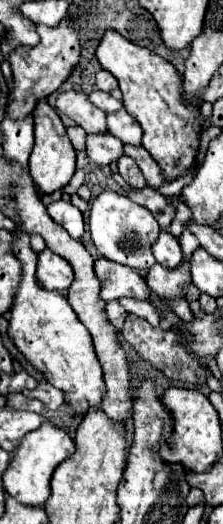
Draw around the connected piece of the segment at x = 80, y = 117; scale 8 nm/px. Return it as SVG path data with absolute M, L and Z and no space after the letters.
M72 88L68 92L62 92L56 98L58 112L66 114L70 120L74 120L78 126L82 126L88 134L106 132L106 114L96 108L88 96L80 88Z

